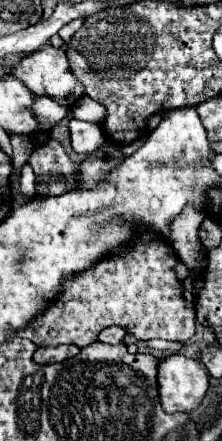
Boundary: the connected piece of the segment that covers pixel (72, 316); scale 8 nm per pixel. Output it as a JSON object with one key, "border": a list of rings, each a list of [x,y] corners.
{"border":[[[143,225],[133,229],[131,241],[117,249],[107,253],[101,261],[91,265],[87,271],[81,271],[73,275],[71,279],[67,277],[63,281],[61,293],[51,301],[51,305],[31,323],[23,329],[17,331],[19,337],[29,339],[37,347],[57,347],[57,345],[77,345],[77,347],[87,347],[95,343],[97,333],[101,333],[107,327],[127,327],[129,335],[133,335],[139,341],[149,341],[153,337],[161,337],[167,341],[187,341],[195,335],[195,307],[189,307],[183,299],[183,287],[181,281],[175,275],[175,265],[177,257],[173,251],[173,245],[165,241],[165,237],[159,237],[159,233],[145,229]]]}

